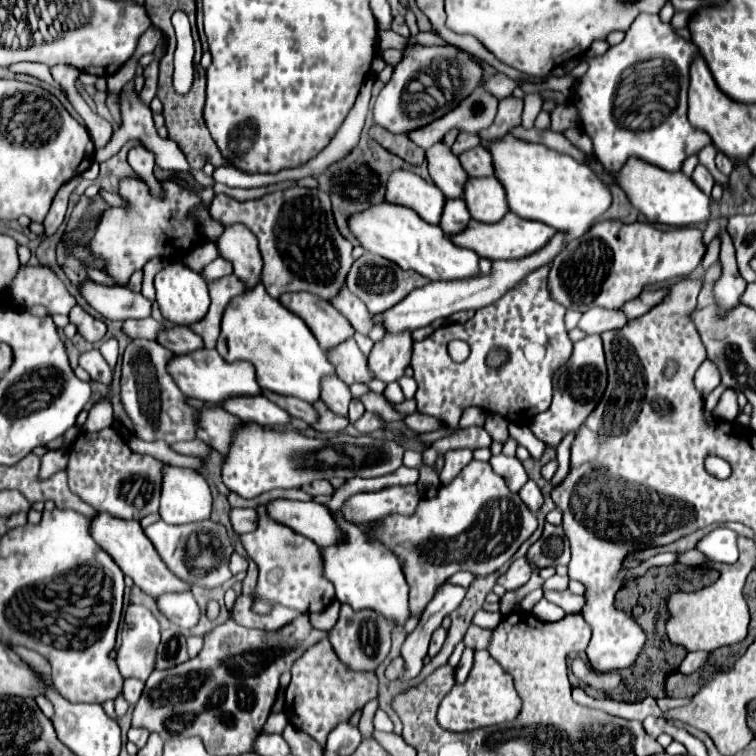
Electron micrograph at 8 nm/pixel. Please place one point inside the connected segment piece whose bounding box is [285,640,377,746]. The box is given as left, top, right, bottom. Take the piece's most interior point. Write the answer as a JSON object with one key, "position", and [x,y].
{"position":[328,693]}

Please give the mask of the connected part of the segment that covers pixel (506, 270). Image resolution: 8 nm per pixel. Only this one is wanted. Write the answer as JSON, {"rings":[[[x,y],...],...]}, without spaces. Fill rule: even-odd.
{"rings":[[[557,232],[551,238],[551,244],[547,244],[547,248],[541,248],[539,252],[535,252],[535,256],[527,256],[523,260],[499,260],[491,264],[491,274],[479,274],[475,276],[475,280],[455,280],[455,284],[449,282],[431,282],[423,288],[413,290],[407,298],[403,298],[399,304],[395,304],[393,308],[389,308],[387,312],[375,314],[373,318],[373,326],[383,326],[385,332],[411,332],[423,326],[429,326],[433,320],[437,318],[447,318],[455,312],[461,310],[479,310],[483,306],[493,304],[495,300],[499,300],[507,290],[515,288],[515,284],[519,284],[519,280],[523,280],[523,276],[527,276],[527,272],[533,272],[535,268],[541,268],[543,264],[549,264],[553,260],[553,256],[557,256],[563,250],[563,232]]]}

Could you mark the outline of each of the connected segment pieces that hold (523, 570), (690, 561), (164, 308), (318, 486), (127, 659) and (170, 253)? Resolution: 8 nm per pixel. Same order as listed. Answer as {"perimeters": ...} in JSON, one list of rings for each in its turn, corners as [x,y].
{"perimeters":[[[[517,558],[511,562],[509,570],[505,574],[501,574],[497,578],[497,584],[501,584],[505,590],[517,590],[523,584],[527,584],[529,576],[531,576],[531,568],[527,568],[527,560],[525,558]]],[[[692,549],[681,552],[678,555],[677,562],[688,566],[704,566],[709,560],[703,556],[699,551]]],[[[169,264],[155,276],[155,290],[157,290],[157,304],[165,320],[179,324],[179,326],[191,326],[199,322],[207,310],[209,310],[209,292],[205,280],[193,272],[191,268],[183,264]]],[[[315,480],[315,482],[311,482],[311,484],[305,484],[305,486],[303,486],[303,492],[311,494],[311,496],[319,496],[319,494],[331,496],[335,490],[333,490],[333,486],[329,484],[329,480]]],[[[129,606],[121,648],[117,650],[117,668],[123,678],[147,680],[155,670],[155,652],[159,646],[159,622],[145,606]]],[[[123,178],[119,182],[119,196],[127,206],[107,208],[97,224],[95,236],[87,244],[89,254],[103,262],[101,272],[111,276],[119,286],[127,286],[131,274],[141,270],[149,260],[161,258],[175,262],[175,252],[183,254],[189,246],[205,240],[203,224],[211,220],[211,214],[199,194],[175,180],[161,180],[161,190],[163,196],[155,196],[141,178]]]]}

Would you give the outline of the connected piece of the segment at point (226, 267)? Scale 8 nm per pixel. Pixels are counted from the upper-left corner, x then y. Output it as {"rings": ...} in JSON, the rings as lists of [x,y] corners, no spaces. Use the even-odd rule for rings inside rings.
{"rings":[[[217,256],[211,264],[205,266],[203,270],[203,278],[207,280],[217,280],[217,278],[223,278],[223,276],[229,276],[233,274],[233,268],[231,268],[231,262],[229,260],[223,260],[221,256]]]}

